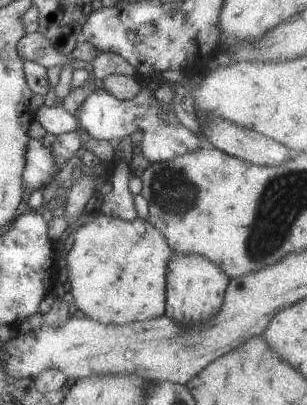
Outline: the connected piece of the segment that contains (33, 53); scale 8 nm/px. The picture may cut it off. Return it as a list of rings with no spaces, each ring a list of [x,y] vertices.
[[[39,31],[25,33],[16,44],[16,51],[22,61],[33,61],[46,69],[69,63],[70,56],[59,54]]]

